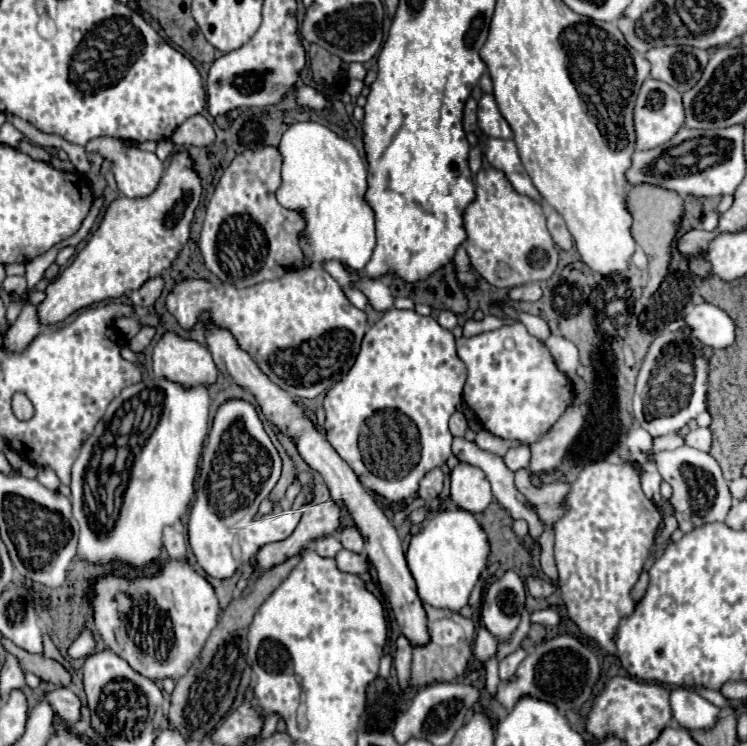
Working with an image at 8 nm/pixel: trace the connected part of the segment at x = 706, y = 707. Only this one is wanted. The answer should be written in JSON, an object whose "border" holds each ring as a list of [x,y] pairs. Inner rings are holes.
{"border":[[[674,688],[670,692],[674,720],[688,730],[704,730],[716,722],[718,708],[690,688]]]}

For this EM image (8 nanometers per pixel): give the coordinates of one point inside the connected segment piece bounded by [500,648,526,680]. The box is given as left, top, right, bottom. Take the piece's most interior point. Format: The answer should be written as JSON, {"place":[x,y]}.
{"place":[508,666]}

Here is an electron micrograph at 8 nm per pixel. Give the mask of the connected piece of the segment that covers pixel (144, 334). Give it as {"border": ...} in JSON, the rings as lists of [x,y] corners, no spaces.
{"border":[[[144,326],[144,328],[130,340],[130,348],[132,348],[136,354],[140,354],[140,352],[144,352],[144,348],[152,342],[152,338],[154,338],[154,328]]]}

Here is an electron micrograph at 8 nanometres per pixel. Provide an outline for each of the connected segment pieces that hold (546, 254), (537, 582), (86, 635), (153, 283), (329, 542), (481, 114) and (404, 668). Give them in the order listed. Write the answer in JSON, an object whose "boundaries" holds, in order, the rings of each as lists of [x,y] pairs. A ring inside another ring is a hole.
{"boundaries":[[[[496,168],[478,172],[476,200],[464,212],[464,228],[468,234],[466,250],[472,268],[496,288],[514,288],[548,280],[558,266],[558,250],[546,228],[542,204],[518,194],[506,174]]],[[[530,574],[530,576],[526,578],[526,588],[528,588],[528,592],[530,592],[534,598],[548,598],[548,596],[554,592],[554,586],[552,586],[552,584],[544,582],[540,576],[534,576],[534,574]]],[[[85,628],[82,631],[82,636],[68,648],[68,654],[72,658],[82,658],[86,654],[92,654],[92,650],[94,650],[94,636],[89,629]]],[[[156,276],[156,278],[148,280],[142,288],[130,292],[130,300],[134,306],[152,306],[160,298],[162,288],[164,288],[162,276]]],[[[324,536],[320,540],[314,542],[312,546],[316,550],[318,556],[324,556],[324,558],[334,558],[338,554],[338,550],[342,550],[342,544],[334,538],[334,536]]],[[[484,94],[478,102],[478,126],[484,132],[484,136],[512,138],[512,130],[504,116],[500,114],[492,94]]],[[[398,636],[396,640],[396,654],[394,654],[394,666],[396,666],[396,672],[398,672],[398,680],[400,680],[400,686],[404,692],[410,692],[410,686],[408,686],[408,678],[410,678],[410,662],[412,662],[412,644],[408,642],[406,636]]]]}

